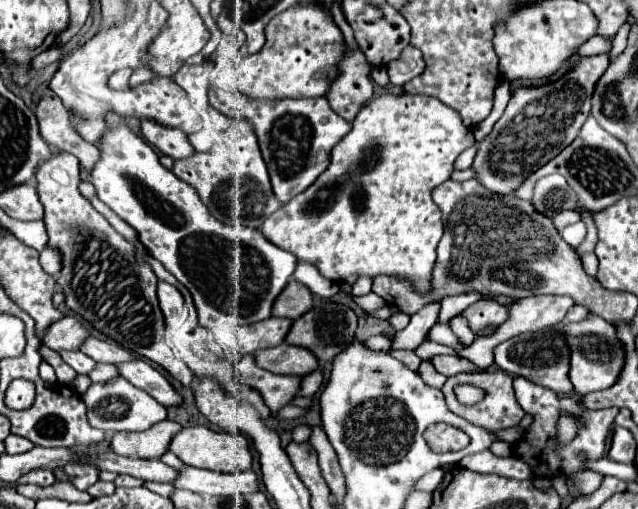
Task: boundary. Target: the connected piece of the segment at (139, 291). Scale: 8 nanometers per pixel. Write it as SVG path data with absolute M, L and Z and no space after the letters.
M57 150L35 174L37 194L43 204L45 230L49 236L47 246L61 254L61 272L57 284L63 288L65 304L89 320L99 332L119 342L123 348L133 350L151 362L163 366L183 386L193 382L193 372L183 360L177 360L165 344L165 318L157 302L157 278L151 266L137 258L137 250L91 206L79 192L79 160Z

